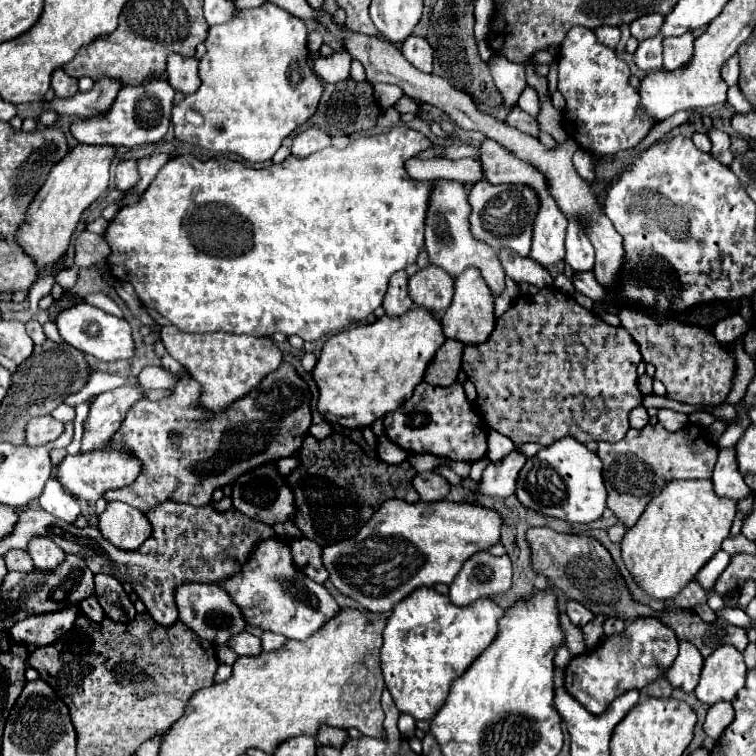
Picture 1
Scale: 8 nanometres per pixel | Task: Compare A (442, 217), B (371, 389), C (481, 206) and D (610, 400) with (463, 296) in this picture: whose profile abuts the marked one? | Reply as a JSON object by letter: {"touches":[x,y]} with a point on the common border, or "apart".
{"A":{"touches":[480,275]},"B":{"touches":[441,327]},"C":"apart","D":{"touches":[486,340]}}

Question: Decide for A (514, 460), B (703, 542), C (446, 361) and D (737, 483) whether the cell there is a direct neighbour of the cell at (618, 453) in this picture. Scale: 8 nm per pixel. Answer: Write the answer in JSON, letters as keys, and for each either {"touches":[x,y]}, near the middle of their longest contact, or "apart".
{"A":"apart","B":{"touches":[661,490]},"C":"apart","D":{"touches":[714,464]}}

